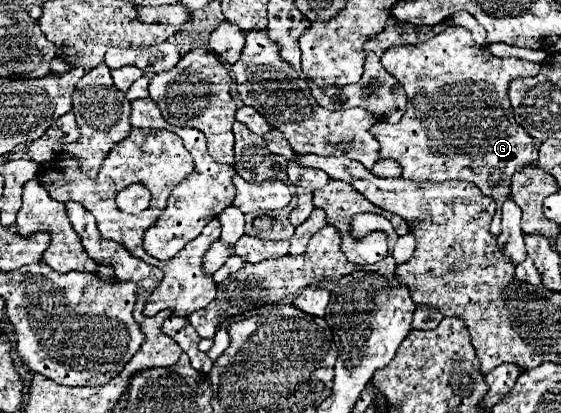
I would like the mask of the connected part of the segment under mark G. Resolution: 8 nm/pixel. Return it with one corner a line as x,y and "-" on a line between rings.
448,25
434,39
418,45
394,45
386,49
382,57
384,69
396,77
408,95
408,109
396,125
372,125
370,133
380,143
380,159
392,159
402,167
404,179
418,181
448,181
464,179
474,183
484,195
492,197
498,205
494,219
490,223
492,235
500,233
500,207
510,195
510,179
514,171
532,165
538,159
538,149
534,139
516,123
510,101
508,85
516,77
536,75
540,63
530,63
522,59
498,59
472,41
468,29
460,25

